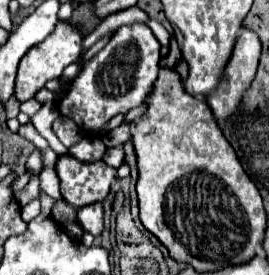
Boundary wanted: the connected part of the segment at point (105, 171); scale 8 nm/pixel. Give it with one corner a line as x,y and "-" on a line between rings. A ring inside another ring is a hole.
70,154
56,160
56,174
60,178
62,198
74,208
102,202
116,180
116,168
102,160
80,162

